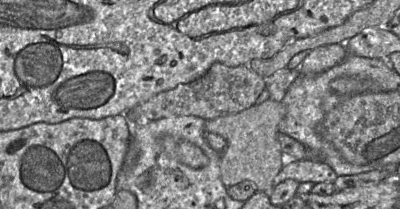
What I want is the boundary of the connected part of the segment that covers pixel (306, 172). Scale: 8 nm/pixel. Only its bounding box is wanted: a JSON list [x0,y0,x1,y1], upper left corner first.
[275,158,337,184]

